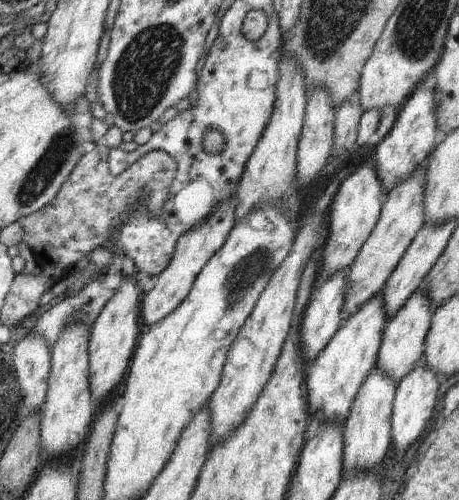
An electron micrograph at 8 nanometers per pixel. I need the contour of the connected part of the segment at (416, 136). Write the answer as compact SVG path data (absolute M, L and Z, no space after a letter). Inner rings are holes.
M430 80L421 83L416 87L413 95L405 99L404 104L399 109L396 122L392 125L389 135L376 145L375 153L375 173L383 185L383 191L387 193L397 183L407 181L419 165L425 161L434 150L438 139L437 117L435 117L435 95L434 88Z

